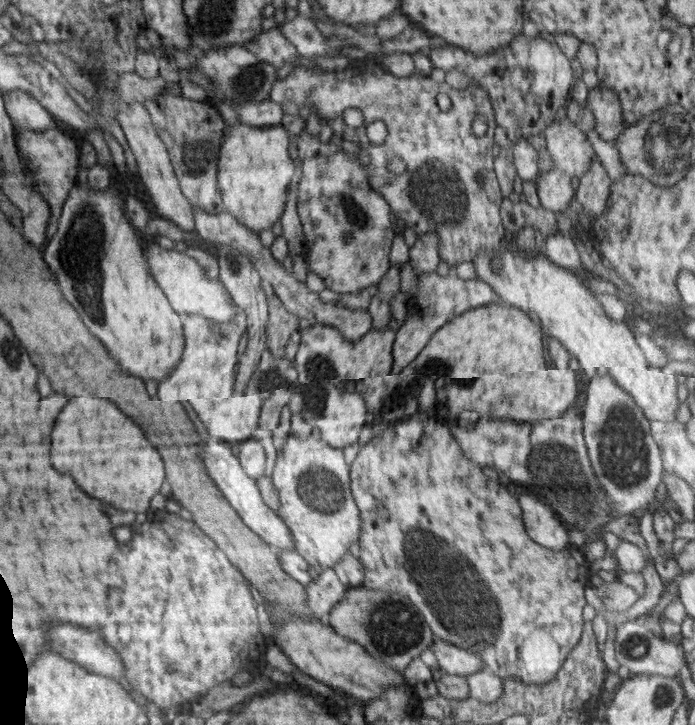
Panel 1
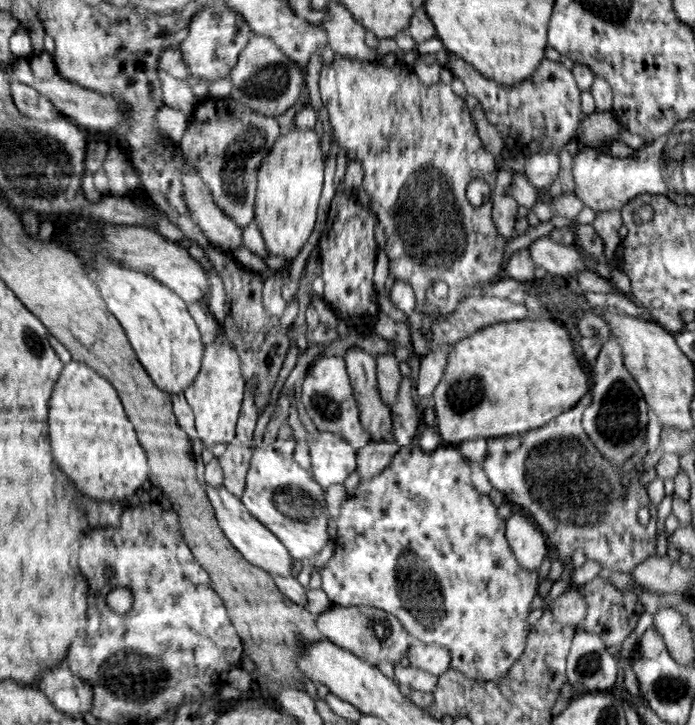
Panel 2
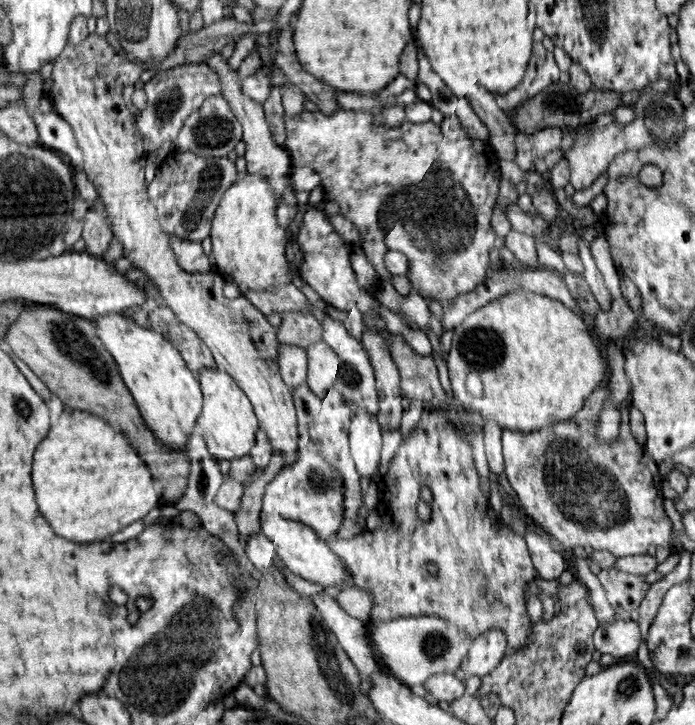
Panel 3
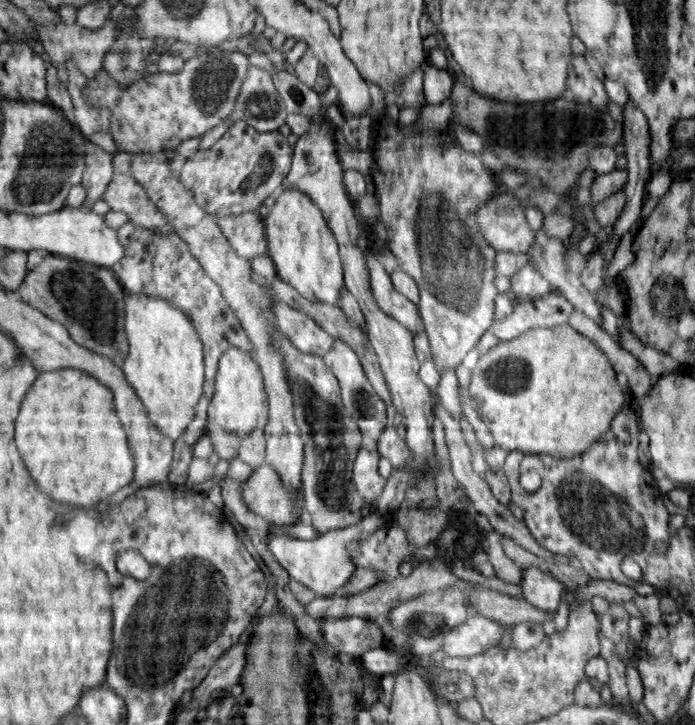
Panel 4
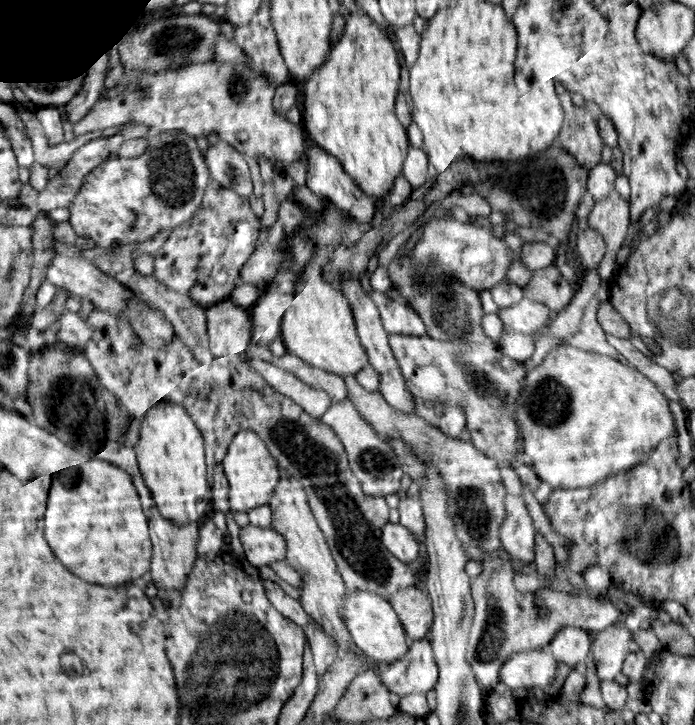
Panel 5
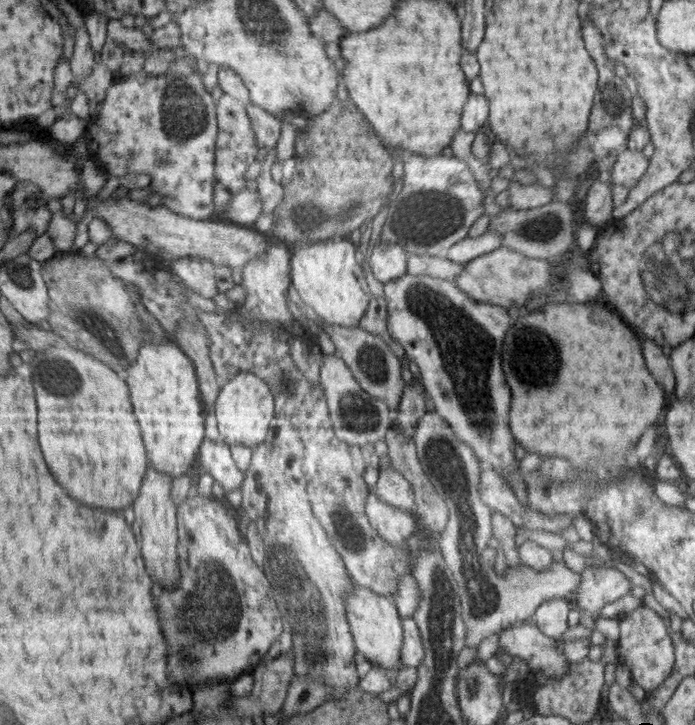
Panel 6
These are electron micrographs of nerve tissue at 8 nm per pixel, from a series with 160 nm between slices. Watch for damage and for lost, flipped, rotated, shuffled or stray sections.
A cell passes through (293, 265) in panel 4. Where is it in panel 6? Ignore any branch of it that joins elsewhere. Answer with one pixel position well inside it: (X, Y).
(327, 276)

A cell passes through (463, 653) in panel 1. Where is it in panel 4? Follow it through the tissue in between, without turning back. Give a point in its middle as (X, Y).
(479, 634)

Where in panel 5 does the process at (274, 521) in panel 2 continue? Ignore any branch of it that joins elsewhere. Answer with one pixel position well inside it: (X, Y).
(263, 546)

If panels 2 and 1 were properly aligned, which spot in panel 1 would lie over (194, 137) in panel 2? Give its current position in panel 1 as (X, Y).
(164, 141)

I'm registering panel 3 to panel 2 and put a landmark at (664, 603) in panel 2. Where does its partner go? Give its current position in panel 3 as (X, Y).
(677, 580)

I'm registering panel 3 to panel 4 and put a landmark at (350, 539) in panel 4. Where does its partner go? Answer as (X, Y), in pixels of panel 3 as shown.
(373, 543)

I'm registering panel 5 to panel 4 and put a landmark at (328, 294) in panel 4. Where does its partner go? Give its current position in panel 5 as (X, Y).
(330, 356)

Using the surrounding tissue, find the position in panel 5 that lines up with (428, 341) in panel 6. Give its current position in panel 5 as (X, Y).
(462, 396)

